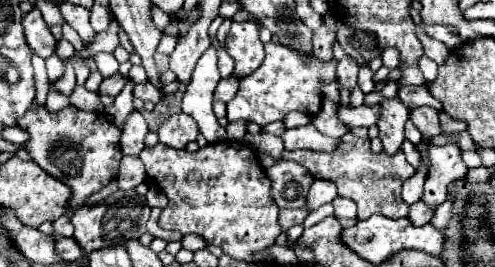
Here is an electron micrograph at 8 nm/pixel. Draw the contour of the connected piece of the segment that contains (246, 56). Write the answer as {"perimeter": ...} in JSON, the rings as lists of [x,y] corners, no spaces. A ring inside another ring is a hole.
{"perimeter":[[[232,22],[224,48],[236,64],[236,78],[252,74],[264,62],[264,44],[258,38],[258,26],[254,22]]]}

